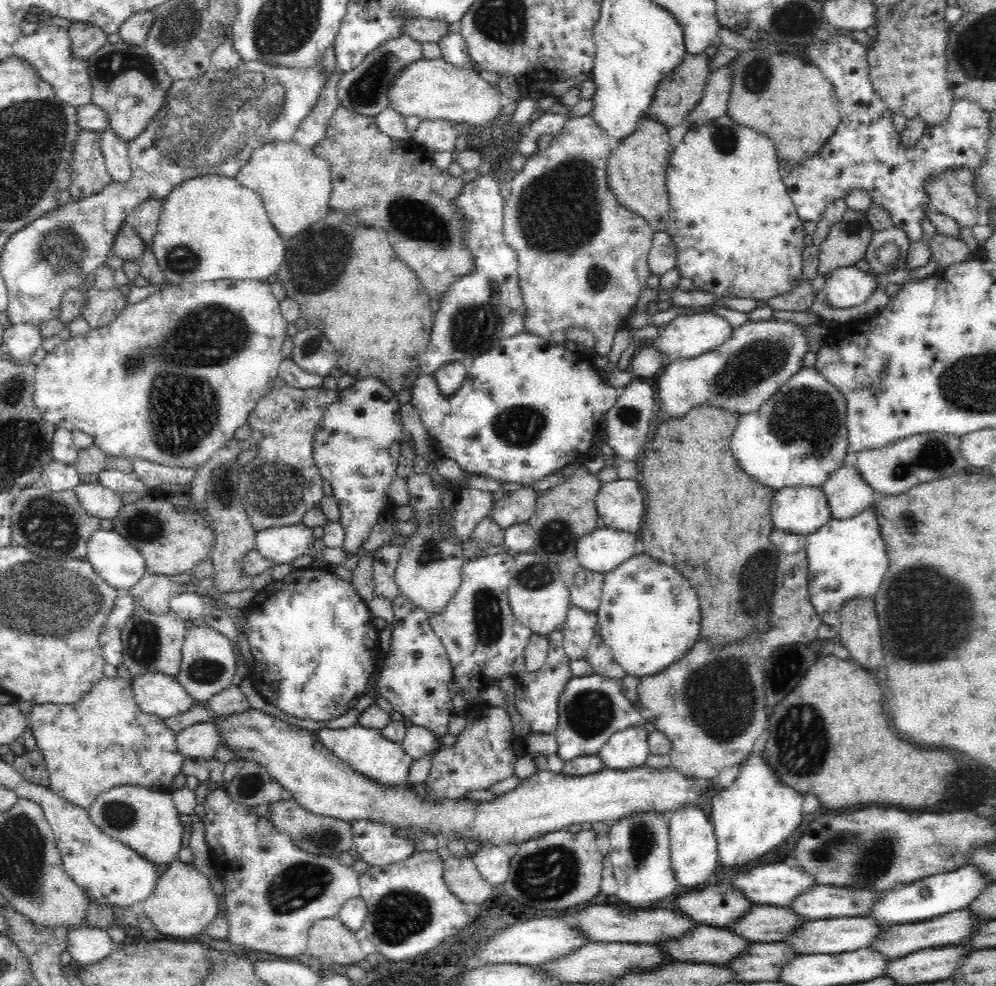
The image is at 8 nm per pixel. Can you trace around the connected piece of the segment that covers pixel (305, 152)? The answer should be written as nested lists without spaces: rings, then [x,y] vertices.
[[[276,141],[270,144],[264,144],[255,148],[248,163],[239,170],[235,180],[254,192],[260,194],[264,200],[268,218],[274,222],[274,229],[279,233],[284,242],[292,239],[298,232],[306,230],[310,224],[326,216],[328,212],[329,201],[332,193],[331,186],[331,167],[327,160],[317,157],[311,148],[306,148],[296,141]]]

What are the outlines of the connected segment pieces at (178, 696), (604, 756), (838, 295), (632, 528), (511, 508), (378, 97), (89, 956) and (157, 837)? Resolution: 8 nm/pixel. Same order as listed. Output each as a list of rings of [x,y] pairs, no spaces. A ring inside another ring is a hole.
[[[140,673],[133,677],[130,688],[132,688],[134,700],[140,707],[141,712],[160,716],[164,719],[186,714],[192,709],[192,703],[195,700],[188,696],[188,693],[176,682],[175,678],[166,676],[163,673]]]
[[[629,726],[613,732],[598,755],[608,769],[626,770],[643,766],[650,755],[648,731],[644,726]]]
[[[845,265],[829,274],[824,293],[832,307],[844,309],[867,302],[878,289],[878,276],[874,272],[862,271],[856,265]]]
[[[616,479],[602,484],[595,500],[600,524],[636,534],[645,515],[645,500],[637,481]]]
[[[521,487],[509,492],[505,497],[495,502],[492,519],[502,529],[513,524],[528,522],[534,514],[536,500],[539,498],[533,487]]]
[[[402,35],[379,44],[374,51],[368,53],[363,61],[350,72],[342,73],[338,86],[336,86],[336,96],[339,106],[348,110],[355,110],[366,116],[376,116],[382,110],[390,109],[388,92],[394,84],[394,78],[412,62],[422,60],[422,44],[414,40],[411,36]]]
[[[87,926],[78,930],[69,930],[66,949],[72,956],[72,962],[79,965],[94,964],[114,950],[107,930]]]
[[[117,785],[96,797],[86,810],[94,826],[128,845],[156,866],[178,859],[178,851],[182,848],[182,825],[171,794],[139,785]]]

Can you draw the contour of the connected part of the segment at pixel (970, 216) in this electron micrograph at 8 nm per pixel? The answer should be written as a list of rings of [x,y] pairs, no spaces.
[[[965,169],[952,170],[932,175],[925,187],[929,206],[940,214],[955,220],[961,228],[973,228],[978,222],[978,196],[972,185],[972,174]]]

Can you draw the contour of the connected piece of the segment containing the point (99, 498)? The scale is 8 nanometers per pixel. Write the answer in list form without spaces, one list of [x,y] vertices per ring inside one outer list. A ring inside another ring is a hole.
[[[79,483],[74,492],[84,510],[96,518],[113,519],[122,508],[122,495],[100,483]]]

